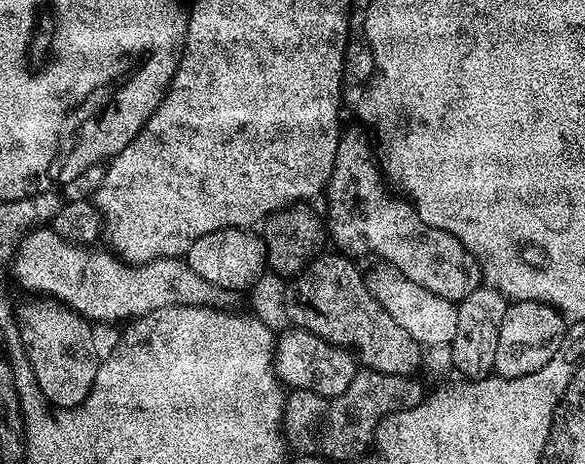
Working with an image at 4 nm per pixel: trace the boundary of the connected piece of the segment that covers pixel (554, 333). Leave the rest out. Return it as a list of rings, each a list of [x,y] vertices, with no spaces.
[[[517,300],[509,303],[502,318],[502,330],[498,330],[498,347],[494,354],[493,373],[502,378],[522,378],[542,370],[558,354],[564,345],[566,321],[551,304],[537,300]]]

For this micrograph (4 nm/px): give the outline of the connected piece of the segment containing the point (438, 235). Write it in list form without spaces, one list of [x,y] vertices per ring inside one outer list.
[[[352,128],[340,137],[340,145],[336,151],[336,161],[332,177],[328,179],[326,197],[328,196],[328,216],[326,212],[326,232],[337,249],[345,256],[361,258],[360,256],[377,256],[377,261],[385,264],[393,264],[410,282],[418,282],[418,286],[426,286],[430,294],[438,294],[438,298],[446,298],[453,302],[459,302],[466,298],[466,294],[474,294],[482,286],[480,264],[462,246],[462,242],[454,234],[450,234],[441,228],[430,226],[422,222],[422,218],[416,212],[416,205],[403,195],[391,192],[384,185],[385,173],[382,164],[376,161],[372,153],[373,141],[367,131],[359,132]]]

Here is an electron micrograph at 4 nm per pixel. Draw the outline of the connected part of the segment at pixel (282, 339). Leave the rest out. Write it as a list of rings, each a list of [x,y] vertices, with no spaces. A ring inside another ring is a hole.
[[[293,327],[292,332],[279,333],[274,344],[274,367],[276,378],[281,385],[289,389],[310,388],[323,396],[337,396],[350,386],[354,374],[358,371],[358,361],[351,351],[340,347],[339,344],[331,344],[314,334],[310,334],[305,328]]]

